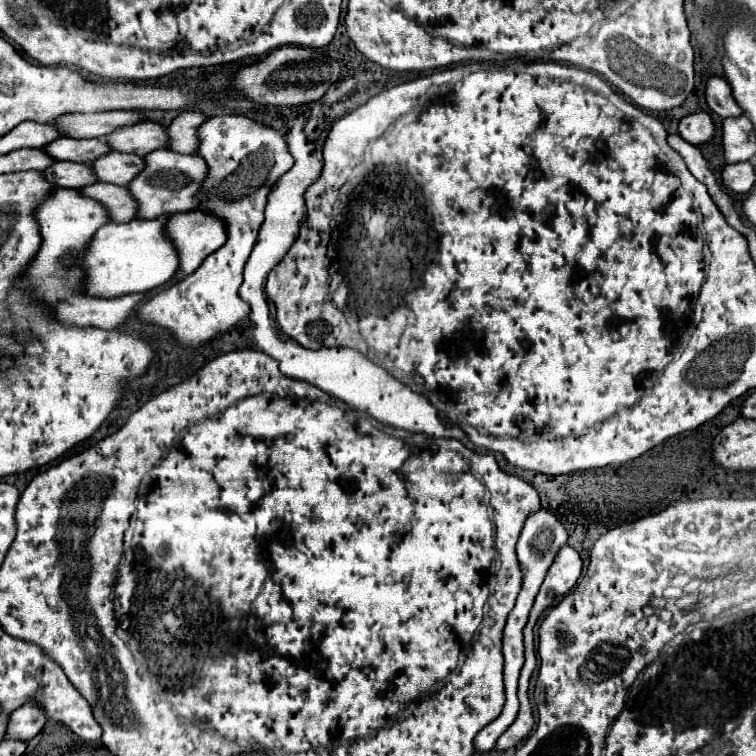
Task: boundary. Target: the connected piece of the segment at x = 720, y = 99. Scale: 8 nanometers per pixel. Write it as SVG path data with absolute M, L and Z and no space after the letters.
M711 77L707 81L707 89L705 89L705 99L707 105L719 115L719 117L741 117L743 109L737 105L735 97L731 97L733 91L729 87L729 83L721 77Z

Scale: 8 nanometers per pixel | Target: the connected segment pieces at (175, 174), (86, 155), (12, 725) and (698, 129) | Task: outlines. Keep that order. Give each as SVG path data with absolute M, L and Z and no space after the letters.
M157 149L145 157L145 169L131 181L127 187L131 195L139 201L139 219L155 219L161 215L173 215L181 211L197 209L197 193L201 191L201 183L207 177L209 167L205 161L193 155L173 153L171 149Z
M59 137L57 141L45 145L45 151L57 161L75 161L75 163L93 163L97 157L111 153L109 145L101 139L69 139Z
M23 705L21 709L15 709L11 713L5 739L29 741L45 727L45 723L47 723L47 717L37 709L37 705Z
M705 111L687 115L679 123L679 135L691 145L709 143L713 139L713 135L715 135L715 125L713 125L711 115L705 113Z

